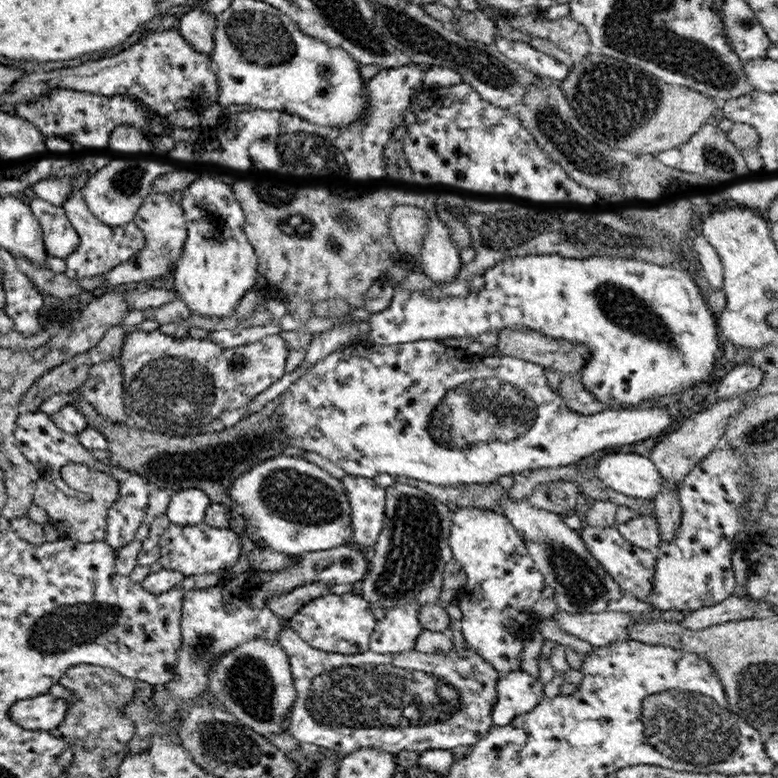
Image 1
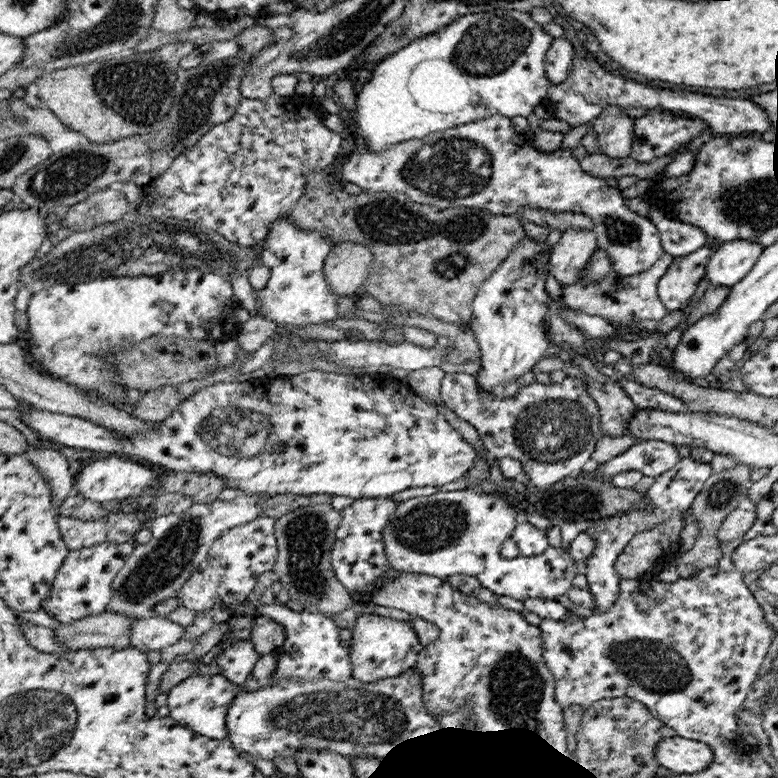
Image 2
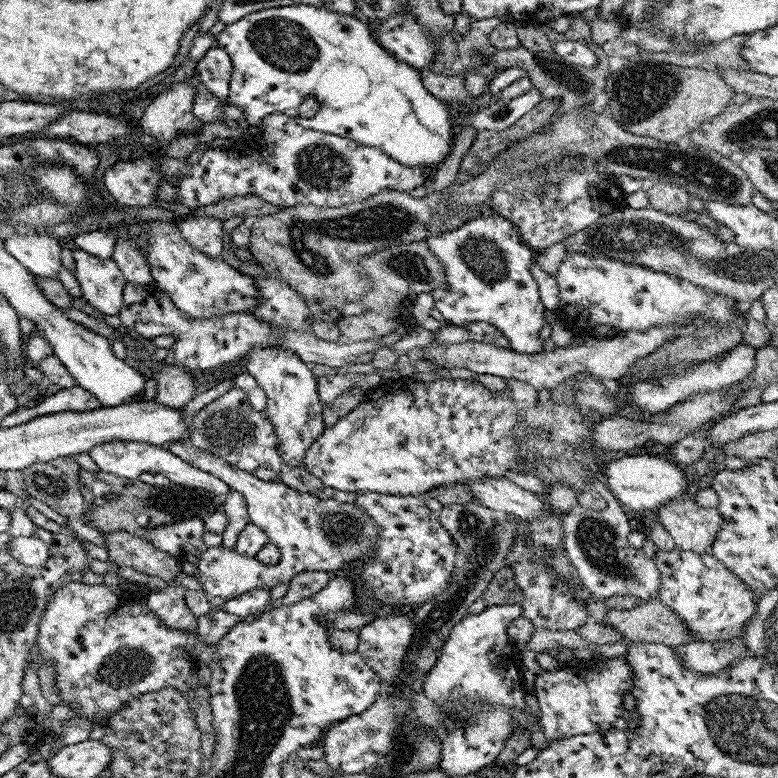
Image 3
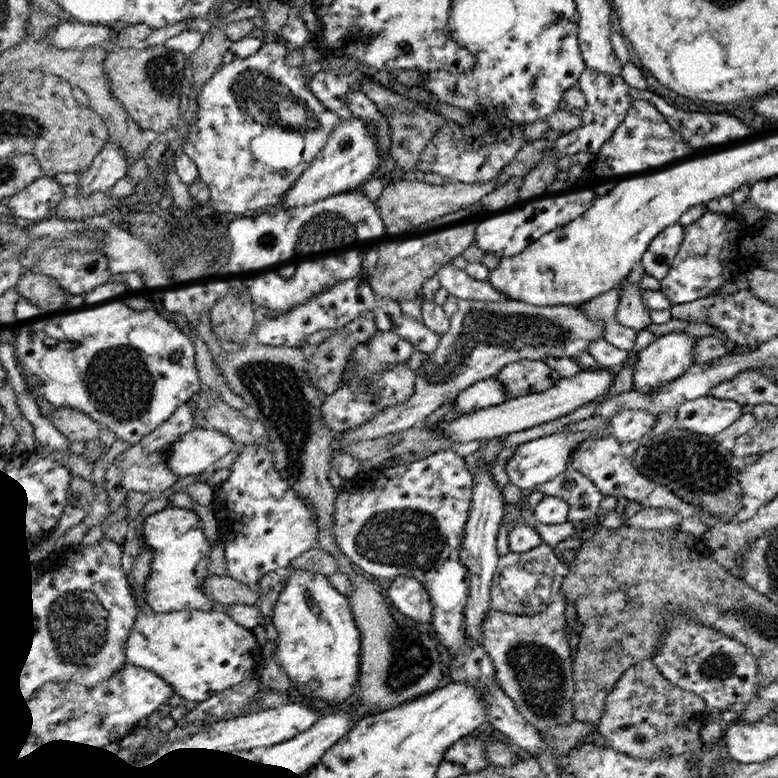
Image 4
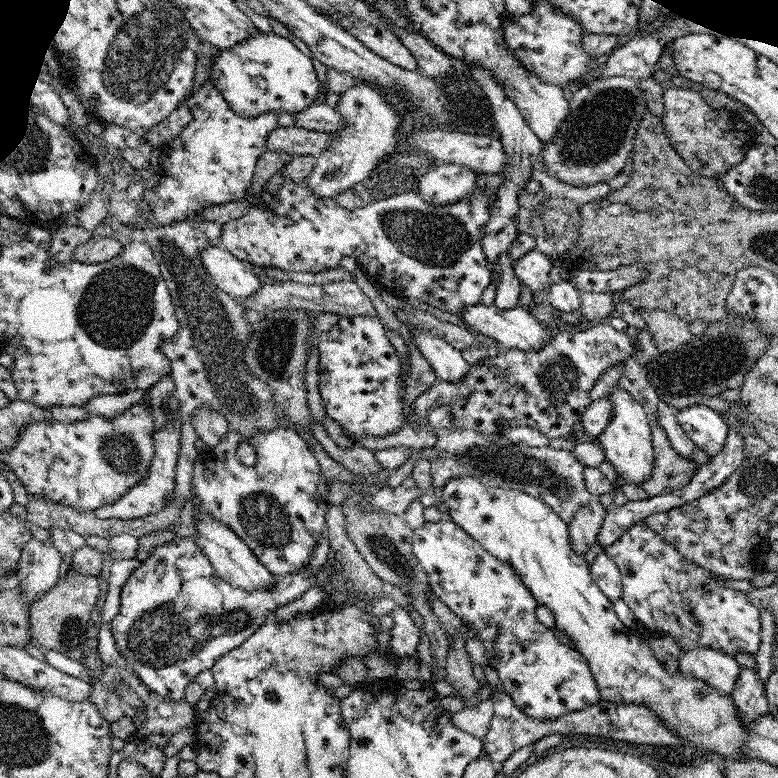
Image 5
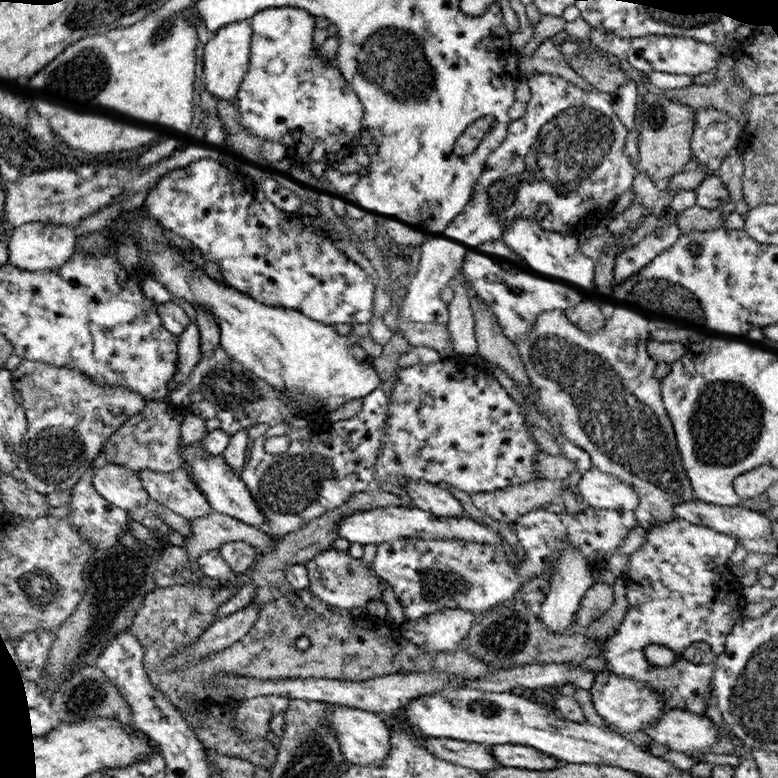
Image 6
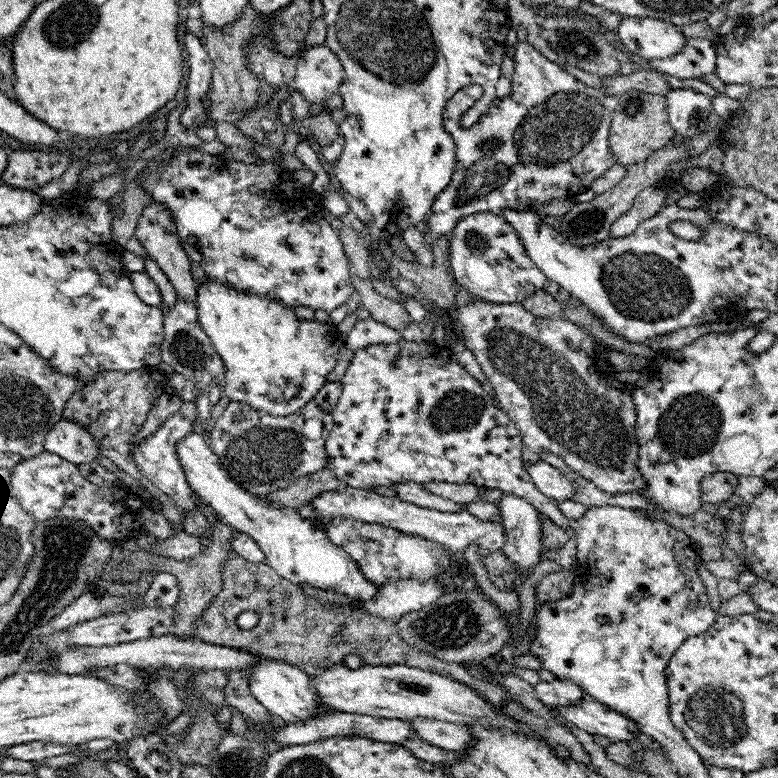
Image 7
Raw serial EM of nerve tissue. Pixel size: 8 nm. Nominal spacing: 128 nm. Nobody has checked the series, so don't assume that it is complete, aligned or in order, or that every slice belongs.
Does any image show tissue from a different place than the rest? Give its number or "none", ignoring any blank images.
none

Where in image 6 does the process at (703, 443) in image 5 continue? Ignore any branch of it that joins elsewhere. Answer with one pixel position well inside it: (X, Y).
(120, 488)

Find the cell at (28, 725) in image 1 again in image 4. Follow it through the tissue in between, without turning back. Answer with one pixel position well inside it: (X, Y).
(757, 743)

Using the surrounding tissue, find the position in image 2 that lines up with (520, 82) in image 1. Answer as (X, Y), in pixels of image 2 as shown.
(227, 80)

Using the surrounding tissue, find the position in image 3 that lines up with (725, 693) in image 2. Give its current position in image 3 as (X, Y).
(52, 693)

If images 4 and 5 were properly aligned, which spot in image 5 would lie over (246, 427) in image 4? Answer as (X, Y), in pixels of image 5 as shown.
(248, 300)

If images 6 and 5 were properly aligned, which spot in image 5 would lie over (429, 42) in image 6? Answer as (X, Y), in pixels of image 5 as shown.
(269, 770)

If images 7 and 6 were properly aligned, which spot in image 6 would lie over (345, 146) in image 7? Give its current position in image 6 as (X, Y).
(362, 181)

